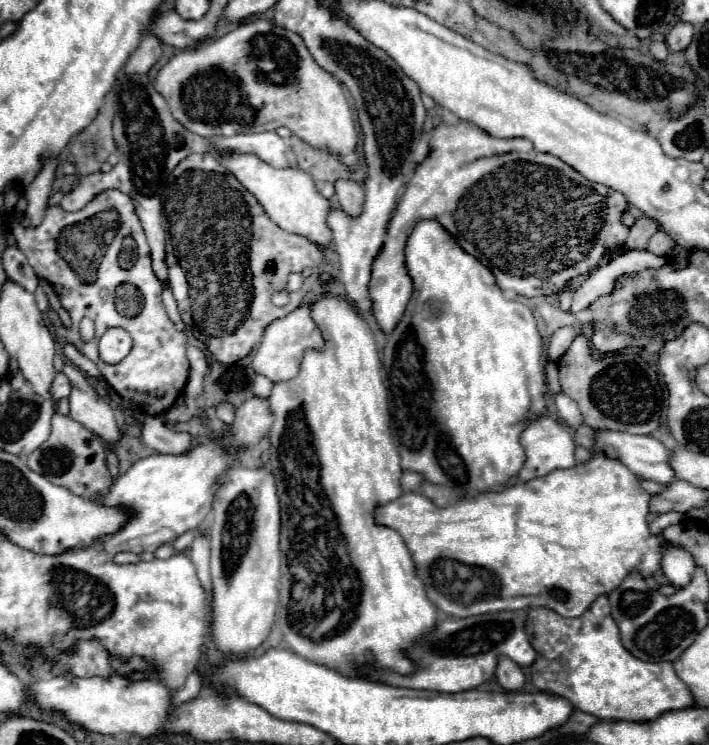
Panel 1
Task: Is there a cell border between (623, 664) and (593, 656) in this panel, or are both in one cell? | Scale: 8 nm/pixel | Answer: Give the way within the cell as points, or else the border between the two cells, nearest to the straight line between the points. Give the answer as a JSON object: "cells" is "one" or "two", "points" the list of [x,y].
{"cells":"one","points":[[617,660]]}

